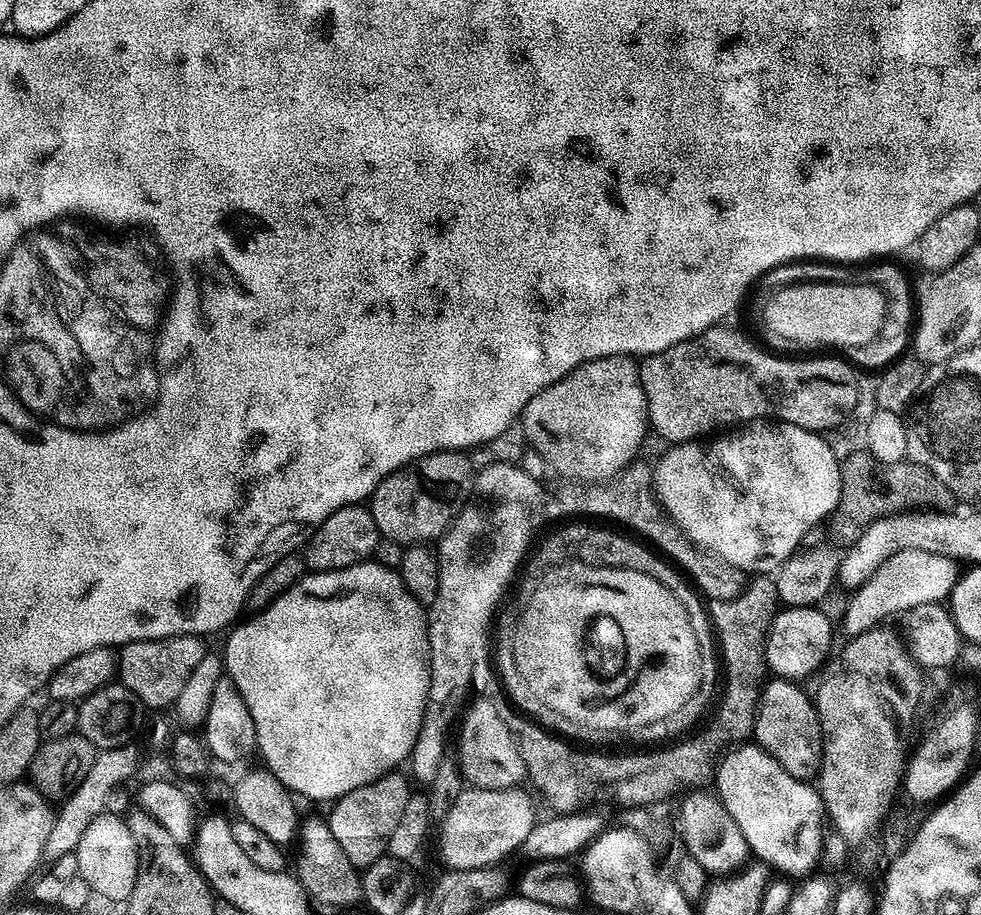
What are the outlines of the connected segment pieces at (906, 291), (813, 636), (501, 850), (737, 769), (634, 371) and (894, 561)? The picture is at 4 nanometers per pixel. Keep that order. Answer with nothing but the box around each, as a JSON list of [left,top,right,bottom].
[[762,262,914,344],[765,607,832,681],[443,787,538,869],[715,742,826,878],[518,356,650,482],[844,548,958,638]]

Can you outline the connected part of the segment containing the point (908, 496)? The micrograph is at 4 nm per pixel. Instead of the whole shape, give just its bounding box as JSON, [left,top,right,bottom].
[826,450,958,546]

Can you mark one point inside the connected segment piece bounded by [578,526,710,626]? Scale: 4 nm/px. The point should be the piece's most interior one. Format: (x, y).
(601, 547)

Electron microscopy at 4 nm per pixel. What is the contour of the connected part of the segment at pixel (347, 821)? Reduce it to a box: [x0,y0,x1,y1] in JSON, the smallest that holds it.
[326,770,410,870]

